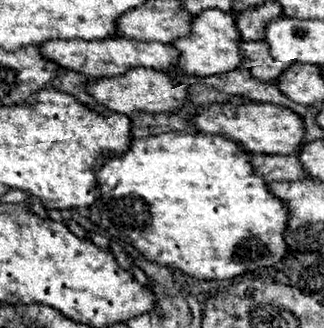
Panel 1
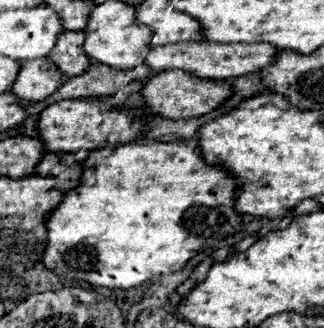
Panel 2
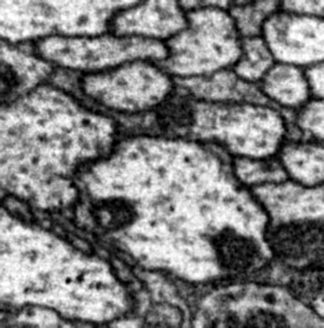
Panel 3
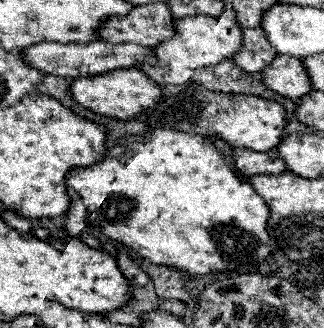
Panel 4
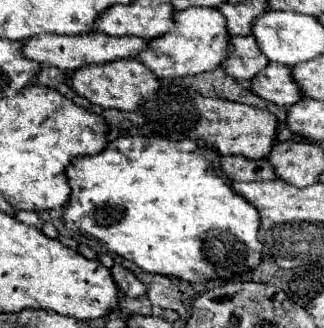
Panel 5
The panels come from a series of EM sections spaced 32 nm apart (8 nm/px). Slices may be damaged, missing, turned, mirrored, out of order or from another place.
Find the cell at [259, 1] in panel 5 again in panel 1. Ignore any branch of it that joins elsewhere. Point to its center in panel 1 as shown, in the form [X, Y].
[252, 23]

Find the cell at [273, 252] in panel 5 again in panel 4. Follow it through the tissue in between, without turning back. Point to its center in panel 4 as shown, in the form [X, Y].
[309, 217]

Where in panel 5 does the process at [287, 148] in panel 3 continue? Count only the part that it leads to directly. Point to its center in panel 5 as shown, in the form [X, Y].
[299, 163]

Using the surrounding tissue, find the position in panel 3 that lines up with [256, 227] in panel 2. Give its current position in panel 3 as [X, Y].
[62, 221]

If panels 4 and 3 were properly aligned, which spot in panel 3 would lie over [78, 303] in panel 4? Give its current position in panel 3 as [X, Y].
[73, 311]

